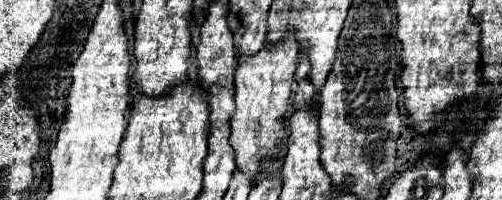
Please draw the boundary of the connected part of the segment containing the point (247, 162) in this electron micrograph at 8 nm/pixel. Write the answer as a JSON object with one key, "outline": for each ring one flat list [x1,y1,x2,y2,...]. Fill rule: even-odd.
{"outline":[[288,27,288,31,284,33,284,37,282,37,282,41,278,41,278,43,264,43,262,45,262,49,258,51,258,53,250,53,250,55,238,55,238,67,236,67,236,73,234,73,234,87,236,87,236,111,234,111,234,115,232,115,232,121,230,121,230,125,232,125,232,137,230,137,230,145,234,147,234,151,236,151,236,165,238,167,244,167,244,171,248,171,248,175,252,177,252,181,254,181,254,177,256,177,256,173,258,173,258,163,260,163,260,159,264,159,264,157,276,157,278,153,280,153,280,141,282,141,282,135,284,135,284,119,286,119,286,113,288,113,288,101,290,101,290,93,292,93,292,83,294,83,294,71,296,71,296,63,298,63,298,41,296,41,296,31,292,29,292,27]]}

